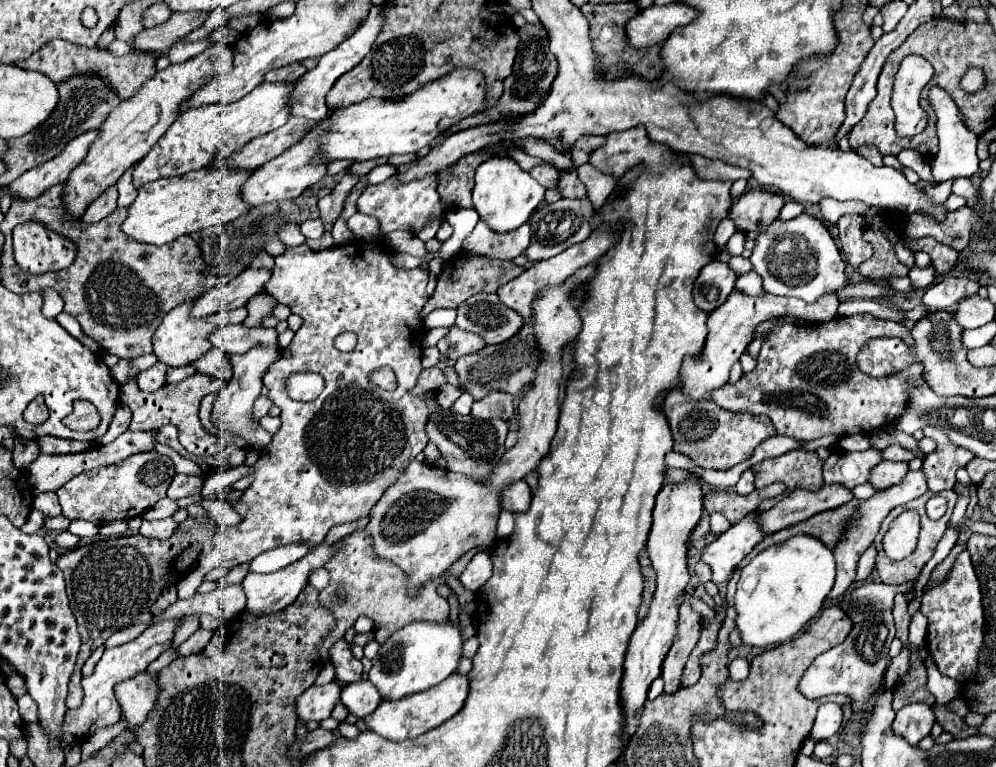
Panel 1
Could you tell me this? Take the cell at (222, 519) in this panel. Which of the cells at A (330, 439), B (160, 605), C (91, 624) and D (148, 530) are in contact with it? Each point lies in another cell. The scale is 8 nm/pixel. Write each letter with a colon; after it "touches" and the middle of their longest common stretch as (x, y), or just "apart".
A: touches (238, 513)
B: apart
C: touches (214, 521)
D: apart

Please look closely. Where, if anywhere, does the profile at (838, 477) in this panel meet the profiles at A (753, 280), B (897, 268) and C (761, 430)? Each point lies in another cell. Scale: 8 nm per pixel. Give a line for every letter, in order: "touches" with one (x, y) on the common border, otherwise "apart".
A: apart
B: apart
C: apart

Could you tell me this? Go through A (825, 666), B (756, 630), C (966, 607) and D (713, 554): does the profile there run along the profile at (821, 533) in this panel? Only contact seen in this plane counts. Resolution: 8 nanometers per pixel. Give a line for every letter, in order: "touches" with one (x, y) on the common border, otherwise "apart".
A: apart
B: touches (789, 538)
C: apart
D: touches (752, 549)

